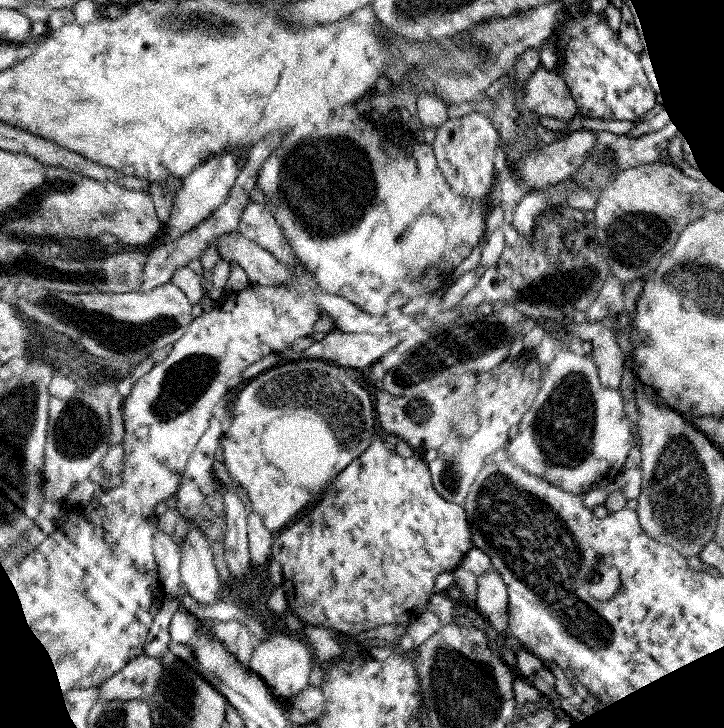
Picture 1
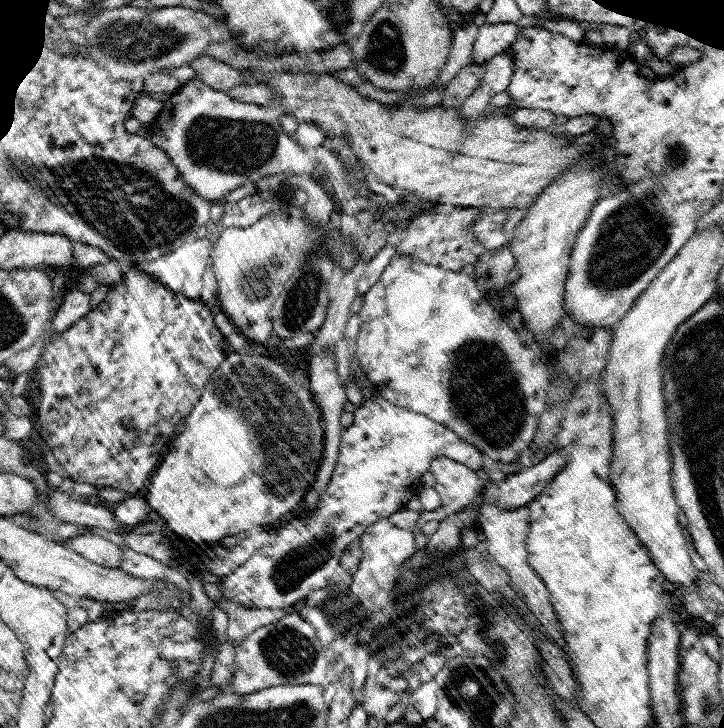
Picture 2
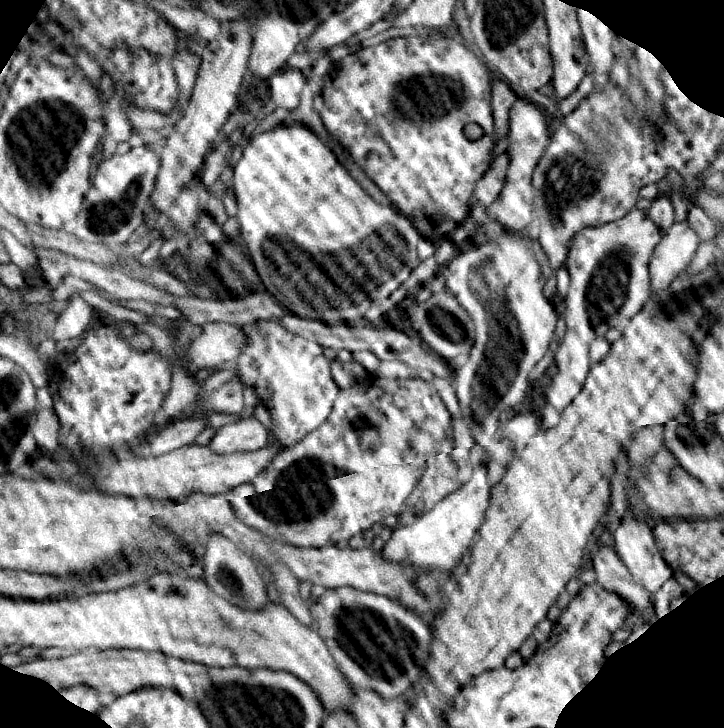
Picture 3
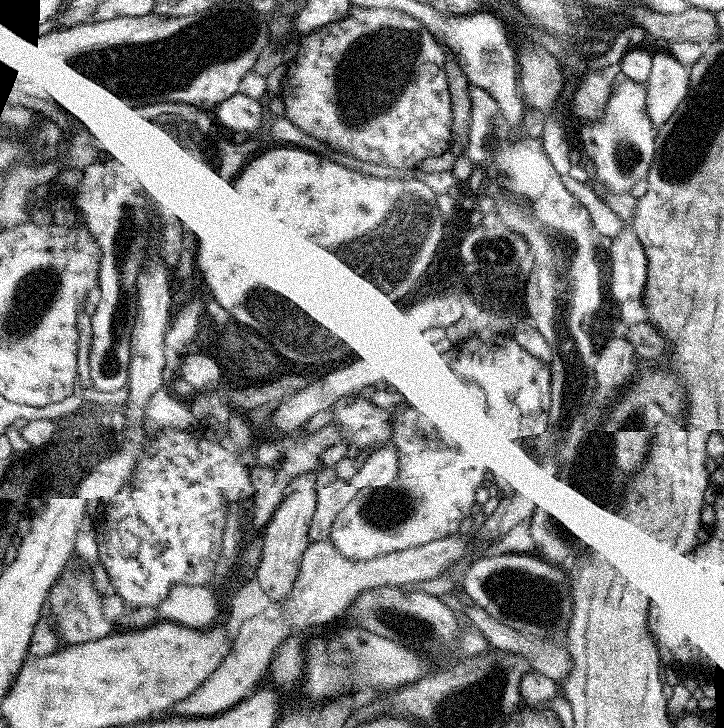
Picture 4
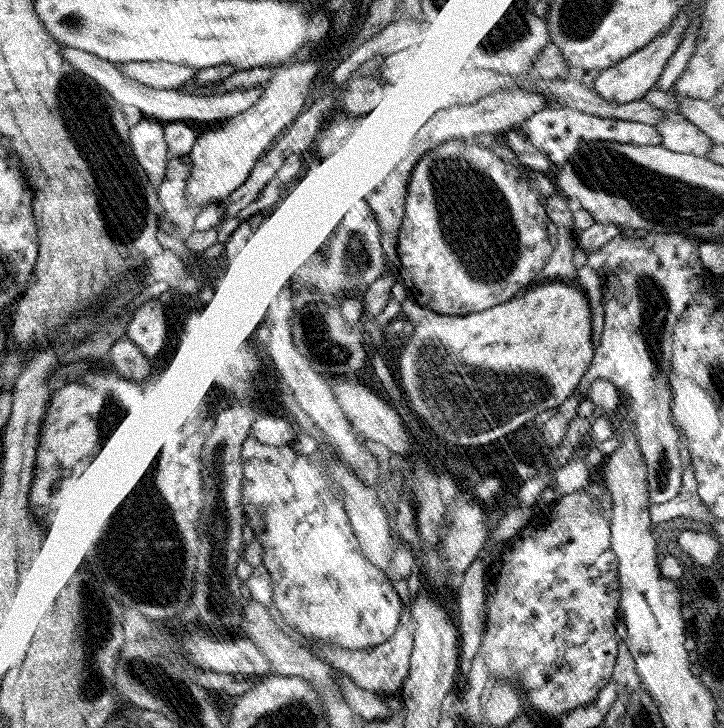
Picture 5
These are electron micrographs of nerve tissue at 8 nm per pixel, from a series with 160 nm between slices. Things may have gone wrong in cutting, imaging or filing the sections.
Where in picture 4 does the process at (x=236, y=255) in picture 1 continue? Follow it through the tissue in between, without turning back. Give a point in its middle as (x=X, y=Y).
(x=284, y=538)

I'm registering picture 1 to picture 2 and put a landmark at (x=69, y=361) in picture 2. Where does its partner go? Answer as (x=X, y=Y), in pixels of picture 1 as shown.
(x=405, y=601)

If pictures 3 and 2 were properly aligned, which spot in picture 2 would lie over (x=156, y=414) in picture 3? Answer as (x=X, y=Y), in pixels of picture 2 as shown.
(x=461, y=559)

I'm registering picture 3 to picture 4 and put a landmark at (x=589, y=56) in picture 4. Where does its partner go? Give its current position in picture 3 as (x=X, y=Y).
(x=623, y=188)

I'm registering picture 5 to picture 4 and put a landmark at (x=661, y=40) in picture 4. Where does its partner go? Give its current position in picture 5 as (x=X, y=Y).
(x=166, y=106)

